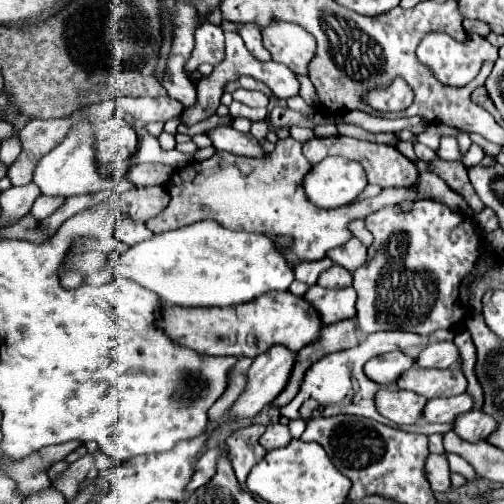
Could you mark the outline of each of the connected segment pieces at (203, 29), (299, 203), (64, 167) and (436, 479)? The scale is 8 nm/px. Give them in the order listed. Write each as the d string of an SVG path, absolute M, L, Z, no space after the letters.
M205 20L197 32L195 32L195 48L191 54L191 60L185 66L185 72L195 70L199 64L209 62L216 64L223 60L223 30L221 26L211 24L209 20Z
M279 138L275 150L261 158L235 156L229 152L215 152L209 160L193 162L177 172L173 172L167 188L171 202L169 206L155 218L147 220L147 228L153 234L175 230L179 226L189 226L199 220L215 220L231 230L245 232L275 232L275 234L291 234L295 238L293 250L283 250L289 264L295 266L299 260L321 260L327 256L331 248L343 246L353 238L349 232L349 222L365 220L369 214L377 212L387 204L399 204L405 200L435 198L451 206L451 210L471 216L467 202L453 192L437 174L423 172L417 184L409 188L387 188L375 198L365 198L351 208L339 210L319 210L311 204L303 194L303 178L311 170L309 160L305 160L301 152L301 142L289 138Z
M77 120L75 126L67 132L63 142L59 142L35 168L33 182L41 188L47 196L77 196L77 194L93 194L113 186L105 178L99 176L97 162L95 162L95 132L93 122Z
M429 454L427 462L425 462L425 474L427 474L427 482L433 488L433 492L447 492L451 486L449 480L449 464L445 460L445 456L439 454Z

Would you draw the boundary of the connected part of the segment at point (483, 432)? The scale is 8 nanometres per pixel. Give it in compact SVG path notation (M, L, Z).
M471 410L455 420L455 434L469 442L487 440L495 432L495 420L481 410Z

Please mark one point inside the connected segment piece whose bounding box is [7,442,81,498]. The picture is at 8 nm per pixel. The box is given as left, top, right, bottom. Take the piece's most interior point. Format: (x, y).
(31, 476)

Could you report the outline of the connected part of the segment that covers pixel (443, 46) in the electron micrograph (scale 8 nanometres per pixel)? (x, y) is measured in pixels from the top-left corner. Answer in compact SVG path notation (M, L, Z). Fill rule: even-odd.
M431 32L431 34L425 34L421 44L417 46L417 58L427 64L437 80L441 80L443 84L451 84L451 86L465 86L467 82L471 82L479 70L481 70L481 64L487 62L487 60L497 60L497 48L491 46L487 42L487 38L479 36L479 34L473 34L469 32L465 42L457 42L455 38L451 38L449 34L443 34L443 32Z

